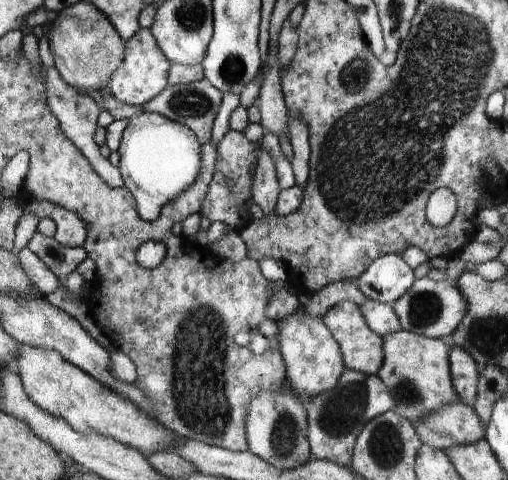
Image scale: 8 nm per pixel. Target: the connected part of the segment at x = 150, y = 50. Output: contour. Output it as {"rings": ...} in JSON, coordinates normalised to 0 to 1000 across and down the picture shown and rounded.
{"rings":[[[280,58],[262,79],[246,85],[246,121],[242,121],[240,135],[224,148],[211,190],[244,217],[281,223],[301,204],[309,204],[333,177],[335,135],[337,127],[311,96],[301,67]]]}

